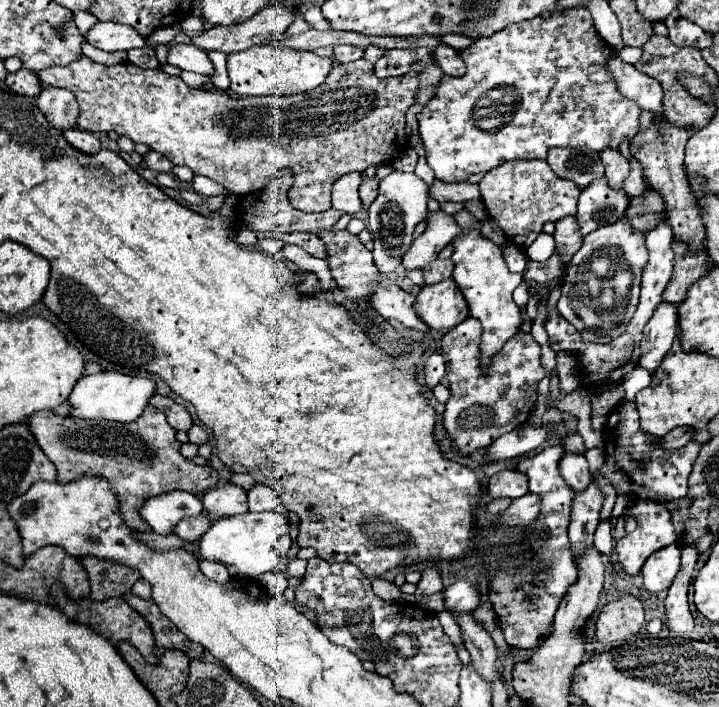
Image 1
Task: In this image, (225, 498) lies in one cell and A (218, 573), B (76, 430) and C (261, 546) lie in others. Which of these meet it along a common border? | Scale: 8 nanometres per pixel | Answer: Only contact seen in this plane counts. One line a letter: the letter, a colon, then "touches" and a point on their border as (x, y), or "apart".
A: apart
B: touches (208, 490)
C: touches (233, 515)

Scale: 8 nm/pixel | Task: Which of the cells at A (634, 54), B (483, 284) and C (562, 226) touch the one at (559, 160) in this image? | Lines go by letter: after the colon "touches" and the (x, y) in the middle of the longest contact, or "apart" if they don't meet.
A: apart
B: apart
C: apart

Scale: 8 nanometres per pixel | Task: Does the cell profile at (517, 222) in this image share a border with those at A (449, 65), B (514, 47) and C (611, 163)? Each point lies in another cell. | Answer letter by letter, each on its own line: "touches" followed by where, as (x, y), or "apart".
A: apart
B: touches (514, 160)
C: apart

